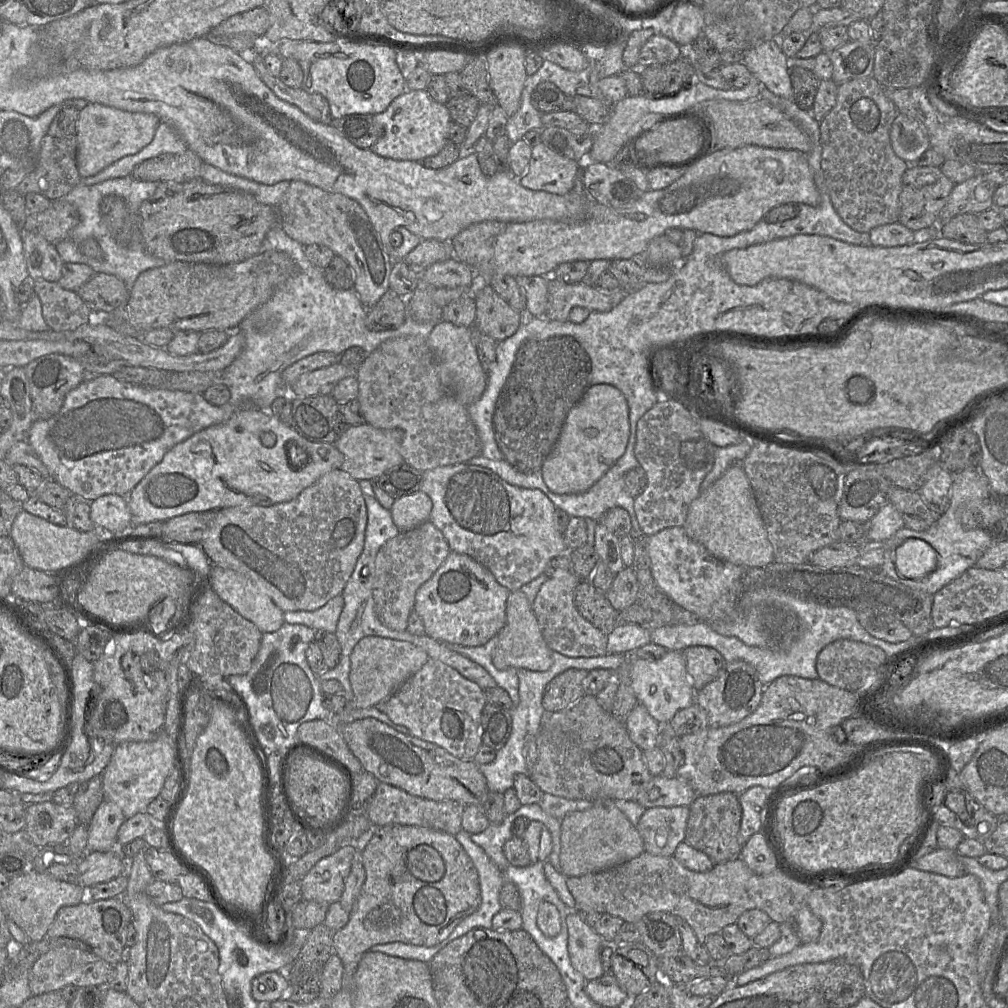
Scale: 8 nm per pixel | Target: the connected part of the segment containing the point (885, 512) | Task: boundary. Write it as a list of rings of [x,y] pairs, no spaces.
[[[889,502],[864,523],[865,541],[887,541],[903,527],[905,525],[902,516]]]

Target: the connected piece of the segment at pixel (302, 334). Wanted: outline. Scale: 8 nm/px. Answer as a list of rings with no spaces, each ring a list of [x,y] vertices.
[[[279,224],[273,226],[263,240],[261,252],[271,250],[285,252],[296,264],[296,274],[280,284],[269,301],[249,314],[237,327],[245,336],[244,347],[236,359],[218,373],[218,382],[224,384],[231,394],[228,403],[241,405],[251,403],[255,408],[268,410],[277,395],[280,395],[285,389],[282,384],[283,371],[300,359],[317,352],[331,352],[340,356],[350,347],[360,347],[370,354],[383,342],[406,336],[417,335],[428,339],[438,323],[417,322],[407,317],[405,323],[396,330],[370,331],[365,324],[368,310],[361,304],[356,292],[353,289],[337,290],[333,288],[327,282],[323,269],[317,268],[308,261],[304,248],[305,246],[301,243],[290,238]]]

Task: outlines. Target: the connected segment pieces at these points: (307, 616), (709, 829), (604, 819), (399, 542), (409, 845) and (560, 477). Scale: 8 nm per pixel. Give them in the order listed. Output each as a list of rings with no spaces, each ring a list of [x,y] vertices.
[[[340,594],[315,611],[284,612],[283,619],[288,624],[302,624],[314,630],[335,633],[343,607],[344,599]]]
[[[723,792],[698,796],[689,806],[689,817],[684,842],[705,853],[715,864],[738,859],[742,844],[739,842],[742,808],[739,795]]]
[[[596,800],[592,806],[583,811],[574,811],[561,820],[561,851],[559,857],[560,870],[567,877],[579,877],[621,865],[642,854],[644,841],[636,827],[616,807],[614,800]]]
[[[430,521],[401,531],[381,547],[374,560],[372,593],[375,613],[383,625],[395,631],[406,630],[418,589],[433,576],[450,553],[444,535]]]
[[[400,824],[378,828],[361,851],[365,881],[347,924],[332,933],[333,951],[343,965],[341,989],[354,989],[354,973],[362,955],[373,945],[403,942],[434,946],[446,939],[466,917],[478,910],[481,890],[476,867],[455,836],[443,831]]]
[[[608,384],[590,386],[568,412],[559,439],[542,465],[544,482],[556,494],[586,492],[625,453],[629,435],[629,407],[623,393]]]

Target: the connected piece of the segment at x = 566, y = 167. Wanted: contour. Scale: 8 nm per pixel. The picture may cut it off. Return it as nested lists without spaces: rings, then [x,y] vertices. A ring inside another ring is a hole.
[[[540,142],[532,147],[529,166],[520,177],[520,183],[532,190],[563,195],[577,185],[582,164],[550,150]]]

